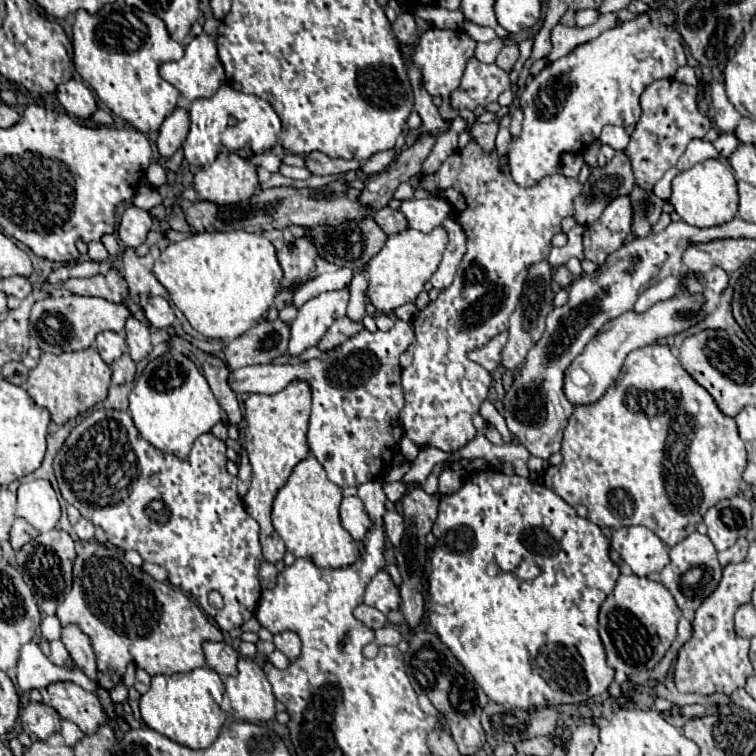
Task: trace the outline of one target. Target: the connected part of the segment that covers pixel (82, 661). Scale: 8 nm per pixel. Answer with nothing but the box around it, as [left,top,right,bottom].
[61,625,97,683]

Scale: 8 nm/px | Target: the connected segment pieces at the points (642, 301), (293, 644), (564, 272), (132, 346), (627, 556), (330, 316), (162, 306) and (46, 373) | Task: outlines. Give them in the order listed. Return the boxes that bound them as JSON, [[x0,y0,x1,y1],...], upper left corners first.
[[633,275,681,313],[273,631,301,661],[553,267,573,289],[125,317,151,361],[611,527,669,577],[289,287,349,355],[143,297,175,329],[27,347,111,425]]

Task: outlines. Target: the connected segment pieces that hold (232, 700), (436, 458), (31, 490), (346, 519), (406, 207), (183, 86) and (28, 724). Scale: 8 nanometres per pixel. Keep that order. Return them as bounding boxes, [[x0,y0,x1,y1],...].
[[220,657,275,723],[402,448,451,484],[17,479,61,531],[341,497,371,541],[399,197,453,233],[159,33,225,101],[21,703,61,741]]

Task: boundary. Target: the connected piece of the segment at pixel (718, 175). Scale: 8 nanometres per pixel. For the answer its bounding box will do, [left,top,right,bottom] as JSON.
[669,159,739,227]

